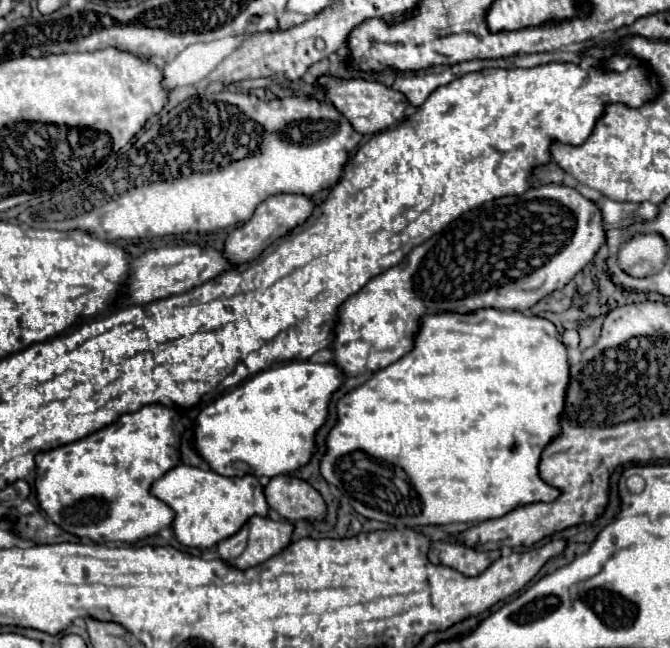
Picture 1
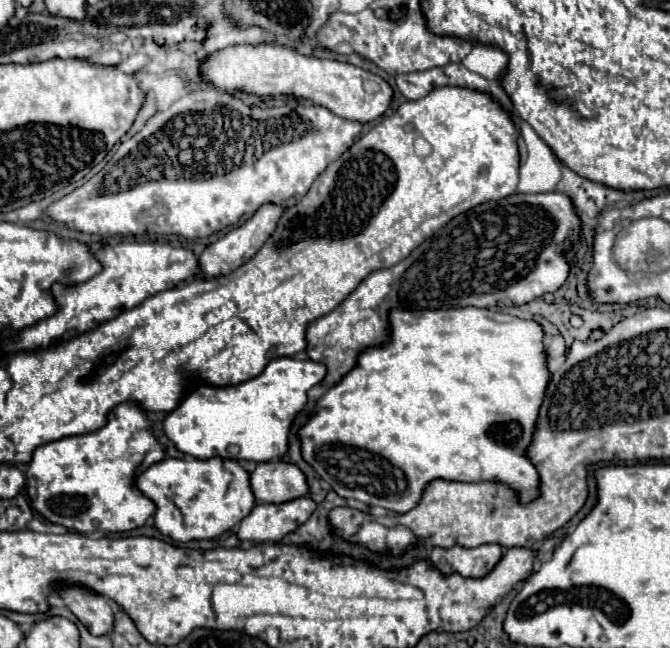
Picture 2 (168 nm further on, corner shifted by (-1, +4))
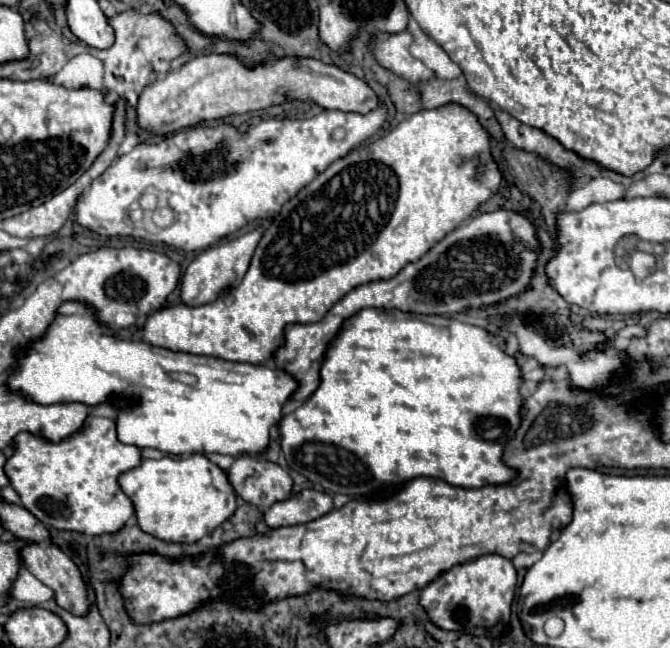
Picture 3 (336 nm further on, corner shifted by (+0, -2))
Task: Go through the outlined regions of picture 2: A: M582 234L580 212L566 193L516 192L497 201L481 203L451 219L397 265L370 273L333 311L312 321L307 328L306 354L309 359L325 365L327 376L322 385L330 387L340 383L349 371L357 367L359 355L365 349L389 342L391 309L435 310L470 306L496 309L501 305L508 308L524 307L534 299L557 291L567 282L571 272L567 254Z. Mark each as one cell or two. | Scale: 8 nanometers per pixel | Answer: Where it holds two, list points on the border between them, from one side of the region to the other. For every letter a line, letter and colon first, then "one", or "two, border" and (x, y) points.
A: one

